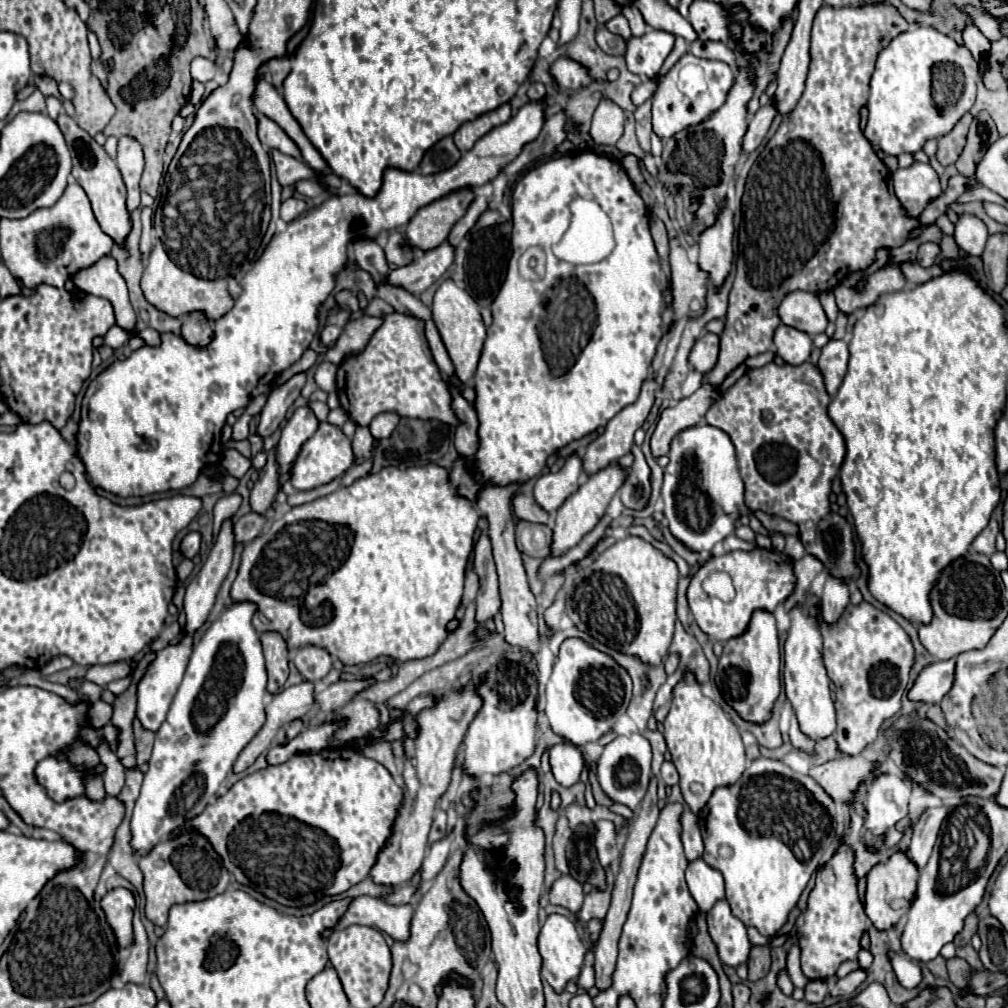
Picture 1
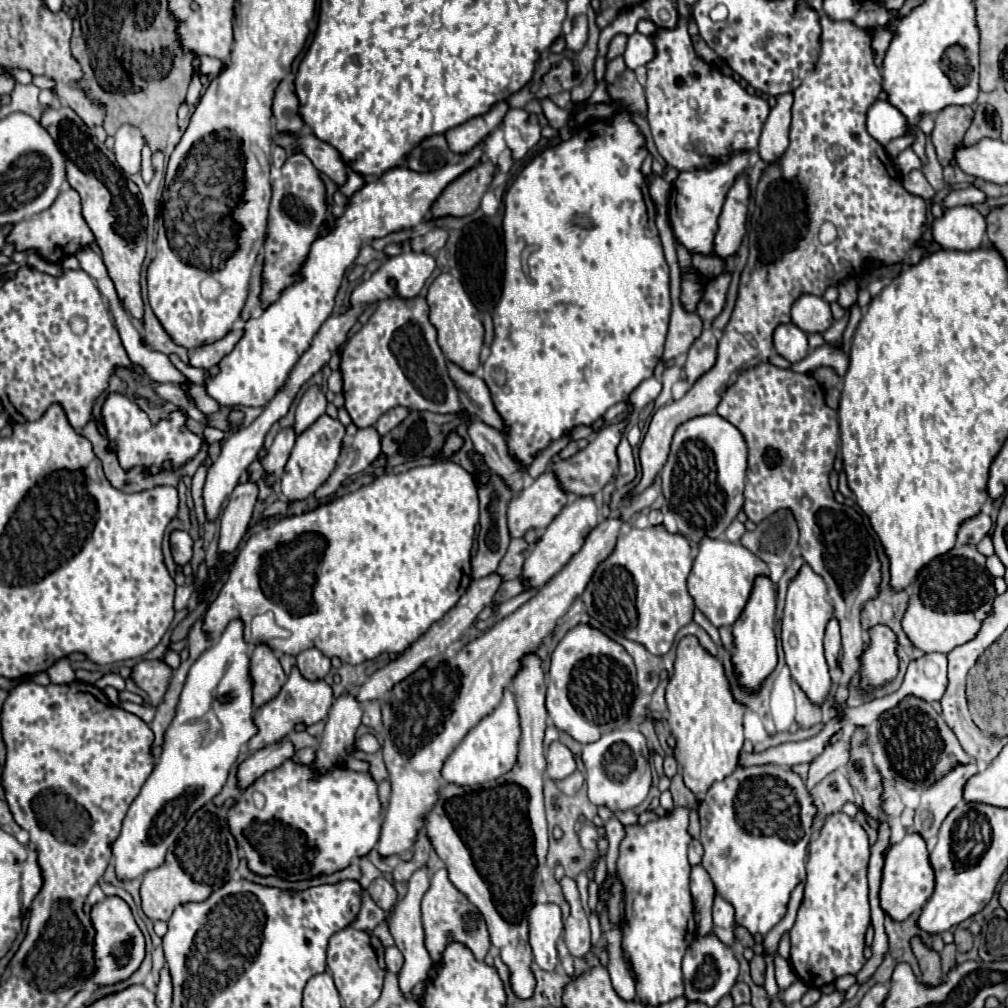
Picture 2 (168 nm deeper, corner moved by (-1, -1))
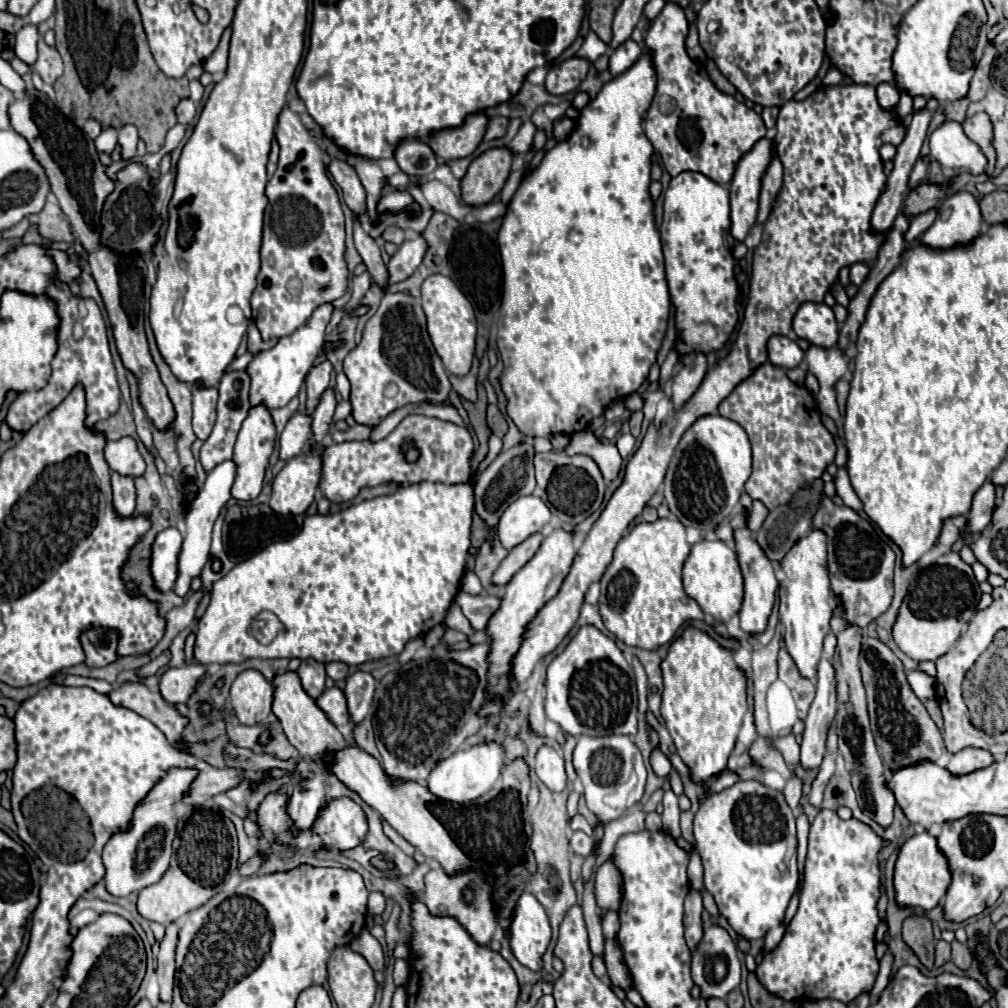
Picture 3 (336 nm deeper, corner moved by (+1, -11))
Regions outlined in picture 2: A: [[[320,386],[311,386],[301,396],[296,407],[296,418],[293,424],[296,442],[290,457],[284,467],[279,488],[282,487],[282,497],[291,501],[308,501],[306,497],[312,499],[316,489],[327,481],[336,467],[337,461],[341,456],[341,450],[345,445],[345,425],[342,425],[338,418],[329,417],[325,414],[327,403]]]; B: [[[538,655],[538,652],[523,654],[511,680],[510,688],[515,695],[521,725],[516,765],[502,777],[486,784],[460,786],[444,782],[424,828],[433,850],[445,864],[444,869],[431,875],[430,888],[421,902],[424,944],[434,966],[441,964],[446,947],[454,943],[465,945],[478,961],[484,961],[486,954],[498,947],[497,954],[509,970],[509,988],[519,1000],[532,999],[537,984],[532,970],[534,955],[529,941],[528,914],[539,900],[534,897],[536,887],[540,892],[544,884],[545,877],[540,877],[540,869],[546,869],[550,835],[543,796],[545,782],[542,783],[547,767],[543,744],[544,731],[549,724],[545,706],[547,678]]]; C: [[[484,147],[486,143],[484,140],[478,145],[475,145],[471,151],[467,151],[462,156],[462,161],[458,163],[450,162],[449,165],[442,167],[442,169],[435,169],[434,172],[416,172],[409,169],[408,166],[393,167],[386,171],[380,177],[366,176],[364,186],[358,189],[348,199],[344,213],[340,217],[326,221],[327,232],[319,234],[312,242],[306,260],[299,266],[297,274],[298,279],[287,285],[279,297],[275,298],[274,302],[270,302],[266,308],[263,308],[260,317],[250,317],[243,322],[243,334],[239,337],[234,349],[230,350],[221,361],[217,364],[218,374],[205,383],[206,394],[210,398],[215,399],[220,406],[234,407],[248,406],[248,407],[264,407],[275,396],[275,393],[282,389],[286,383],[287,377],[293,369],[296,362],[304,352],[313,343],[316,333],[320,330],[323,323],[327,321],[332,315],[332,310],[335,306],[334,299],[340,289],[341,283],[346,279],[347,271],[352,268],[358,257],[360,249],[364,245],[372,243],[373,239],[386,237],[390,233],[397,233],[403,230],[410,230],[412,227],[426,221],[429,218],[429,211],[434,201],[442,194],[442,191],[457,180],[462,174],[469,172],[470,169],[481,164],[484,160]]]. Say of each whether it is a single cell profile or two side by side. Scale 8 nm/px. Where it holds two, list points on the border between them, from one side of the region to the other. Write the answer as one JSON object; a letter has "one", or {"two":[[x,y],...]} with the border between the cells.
{"A":{"two":[[324,414],[310,425],[296,436]]},"B":{"two":[[445,867],[449,881],[475,906],[483,918],[492,948]]},"C":"one"}

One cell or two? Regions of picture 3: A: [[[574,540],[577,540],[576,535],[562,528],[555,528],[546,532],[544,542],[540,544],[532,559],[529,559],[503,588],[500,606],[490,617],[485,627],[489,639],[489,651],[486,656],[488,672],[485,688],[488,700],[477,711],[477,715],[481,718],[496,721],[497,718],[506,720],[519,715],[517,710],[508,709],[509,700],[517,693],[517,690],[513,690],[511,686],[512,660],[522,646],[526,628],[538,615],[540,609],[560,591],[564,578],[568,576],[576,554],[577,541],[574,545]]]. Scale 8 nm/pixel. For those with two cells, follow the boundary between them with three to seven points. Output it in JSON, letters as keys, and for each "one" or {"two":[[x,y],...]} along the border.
{"A":"one"}

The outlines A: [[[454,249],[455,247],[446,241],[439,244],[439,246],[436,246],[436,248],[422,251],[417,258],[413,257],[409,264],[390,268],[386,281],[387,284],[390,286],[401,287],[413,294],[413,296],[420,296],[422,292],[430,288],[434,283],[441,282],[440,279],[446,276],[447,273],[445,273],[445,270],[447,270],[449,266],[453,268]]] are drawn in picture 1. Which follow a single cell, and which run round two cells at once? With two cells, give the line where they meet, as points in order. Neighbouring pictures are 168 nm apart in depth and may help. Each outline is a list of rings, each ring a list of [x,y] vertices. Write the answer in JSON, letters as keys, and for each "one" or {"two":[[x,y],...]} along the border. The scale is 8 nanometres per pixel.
{"A":"one"}

